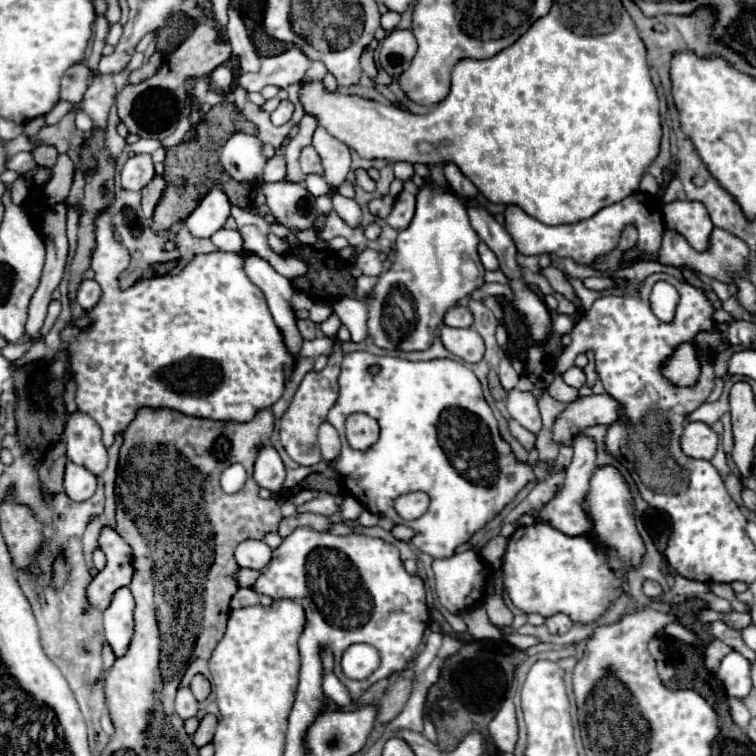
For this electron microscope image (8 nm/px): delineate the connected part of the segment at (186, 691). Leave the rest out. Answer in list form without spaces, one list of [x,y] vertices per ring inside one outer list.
[[[180,688],[176,694],[176,714],[182,720],[188,720],[196,716],[196,712],[198,712],[198,700],[190,692],[190,688]]]

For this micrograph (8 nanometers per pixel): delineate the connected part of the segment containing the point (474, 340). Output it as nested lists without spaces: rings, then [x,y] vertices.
[[[442,326],[440,328],[442,344],[464,362],[480,362],[484,358],[484,340],[474,328],[452,328]]]

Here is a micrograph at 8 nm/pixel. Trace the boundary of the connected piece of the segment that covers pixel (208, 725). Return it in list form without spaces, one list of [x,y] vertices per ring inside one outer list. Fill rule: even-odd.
[[[206,714],[206,716],[202,718],[196,734],[192,736],[192,740],[194,740],[194,744],[200,748],[200,746],[212,742],[214,732],[216,732],[216,716],[214,716],[214,714]]]

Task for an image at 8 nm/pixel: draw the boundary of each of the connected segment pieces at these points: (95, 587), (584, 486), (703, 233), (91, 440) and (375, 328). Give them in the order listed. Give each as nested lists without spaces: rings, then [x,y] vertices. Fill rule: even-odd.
[[[102,528],[98,544],[106,554],[106,568],[92,578],[86,588],[88,606],[96,610],[106,610],[112,590],[120,586],[128,586],[132,578],[132,548],[128,542],[114,530]]]
[[[584,432],[574,434],[572,438],[572,446],[574,446],[574,458],[570,462],[570,466],[566,468],[566,480],[564,480],[564,488],[548,502],[542,506],[540,514],[536,520],[544,520],[548,524],[552,524],[554,528],[558,528],[560,532],[568,534],[568,536],[576,536],[576,534],[590,534],[592,526],[582,510],[582,498],[588,490],[588,478],[592,474],[592,470],[596,468],[596,442],[594,438],[586,436]]]
[[[674,200],[664,204],[664,224],[668,230],[682,234],[696,252],[704,252],[710,246],[714,224],[702,202]]]
[[[80,410],[68,414],[62,440],[66,444],[66,456],[74,464],[88,468],[96,476],[106,470],[108,454],[102,444],[100,424],[94,418]]]
[[[426,180],[426,186],[420,188],[416,198],[414,220],[406,230],[398,232],[396,258],[392,268],[382,272],[372,292],[362,298],[362,302],[368,306],[368,338],[384,350],[428,350],[436,338],[436,330],[442,326],[448,308],[484,284],[484,266],[478,256],[478,242],[480,238],[472,230],[468,212],[464,210],[462,202]],[[466,262],[474,264],[474,274],[466,272]],[[398,286],[404,286],[414,298],[416,326],[410,332],[398,324],[400,314],[394,312],[392,290]]]

